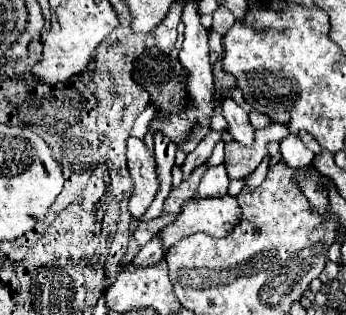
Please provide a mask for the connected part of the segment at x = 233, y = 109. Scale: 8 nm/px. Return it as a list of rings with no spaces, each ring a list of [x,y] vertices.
[[[226,98],[222,104],[222,110],[226,110],[226,120],[228,120],[228,132],[246,148],[254,146],[254,126],[250,124],[248,114],[232,100]]]

